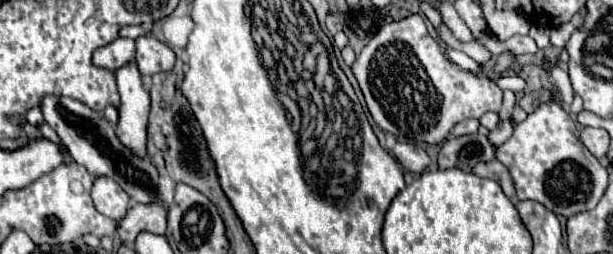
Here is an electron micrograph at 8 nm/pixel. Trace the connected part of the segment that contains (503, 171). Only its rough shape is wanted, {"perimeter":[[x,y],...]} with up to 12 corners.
{"perimeter":[[499,160],[479,162],[473,174],[493,178],[505,192],[515,196],[509,170]]}

